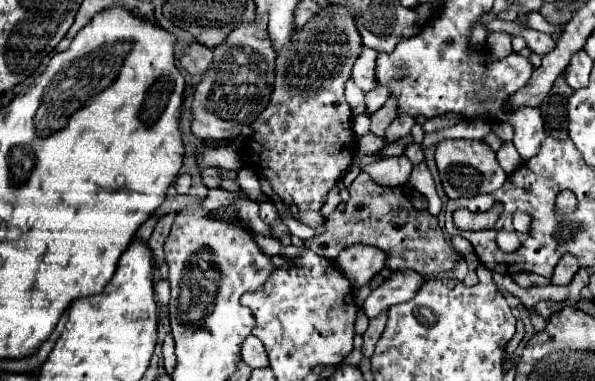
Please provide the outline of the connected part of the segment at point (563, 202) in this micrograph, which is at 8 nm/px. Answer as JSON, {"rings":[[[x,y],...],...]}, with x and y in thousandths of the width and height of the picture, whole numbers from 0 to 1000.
{"rings":[[[943,501],[943,507],[936,512],[936,538],[933,538],[933,549],[936,549],[943,564],[963,559],[966,543],[970,543],[970,522],[963,517],[960,501]]]}

